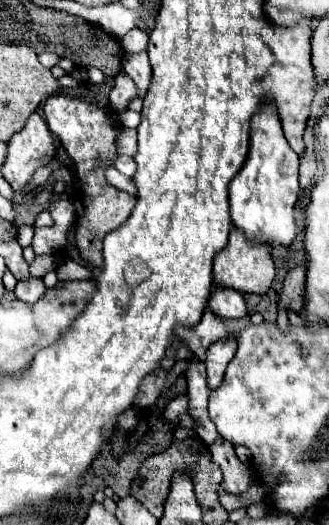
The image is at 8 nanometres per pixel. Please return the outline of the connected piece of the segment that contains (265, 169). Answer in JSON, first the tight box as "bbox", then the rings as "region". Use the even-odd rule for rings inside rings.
{"bbox":[229,104,299,246],"region":[[[261,104],[251,118],[247,160],[229,184],[231,220],[253,242],[289,246],[295,240],[297,230],[293,222],[293,208],[299,190],[299,156],[285,140],[277,108],[273,108],[273,104]]]}

